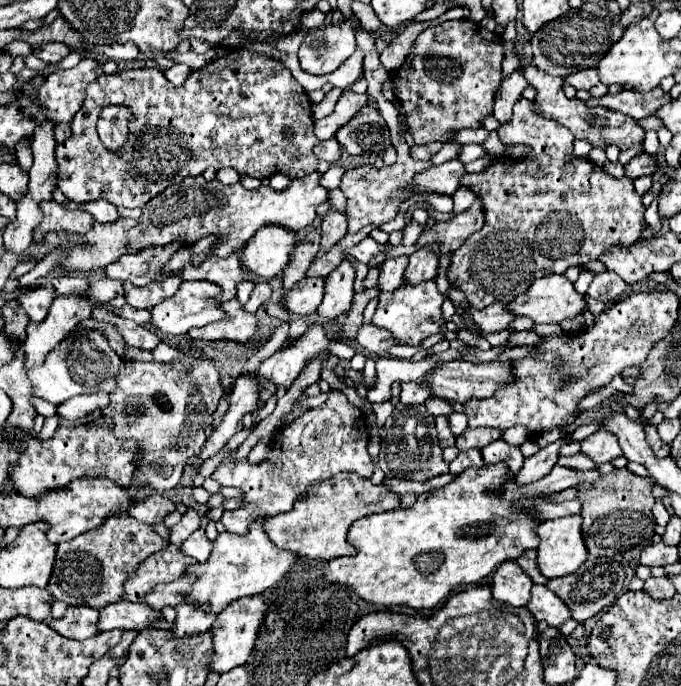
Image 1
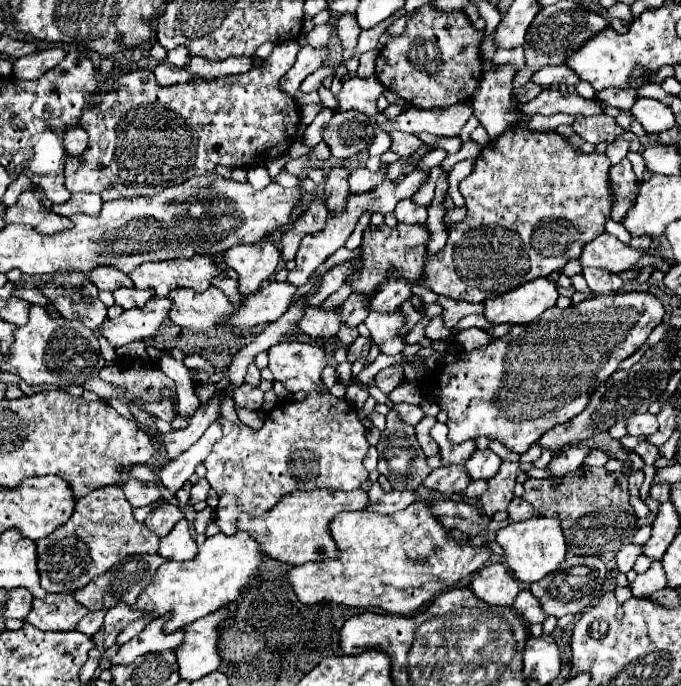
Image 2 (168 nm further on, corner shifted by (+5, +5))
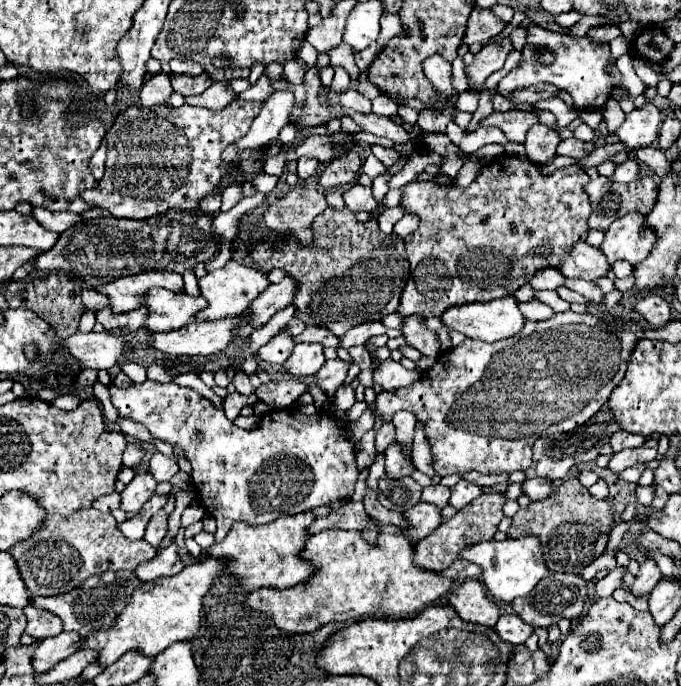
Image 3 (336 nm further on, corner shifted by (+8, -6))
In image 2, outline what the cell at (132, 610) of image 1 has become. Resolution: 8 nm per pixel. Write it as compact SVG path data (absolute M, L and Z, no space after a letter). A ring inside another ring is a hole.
M101 608L101 610L89 612L89 616L87 616L87 618L79 620L79 624L77 624L77 628L75 628L75 630L83 632L83 634L87 634L87 636L93 636L93 634L101 628L105 614L107 614L107 608Z

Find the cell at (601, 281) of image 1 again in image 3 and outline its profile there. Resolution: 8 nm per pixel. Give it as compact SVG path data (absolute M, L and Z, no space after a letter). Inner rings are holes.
M566 279L564 283L568 289L584 295L588 299L588 303L594 303L598 305L602 301L602 291L594 285L594 282L588 283L588 281L578 281L578 279Z

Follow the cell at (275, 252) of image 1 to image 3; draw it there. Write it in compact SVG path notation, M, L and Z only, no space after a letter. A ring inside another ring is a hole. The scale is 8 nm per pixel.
M228 261L226 267L216 269L200 279L200 283L198 283L200 295L208 301L208 305L204 311L196 313L196 319L198 321L216 321L216 319L226 319L226 317L236 317L242 311L246 311L248 303L252 299L256 299L268 285L270 283L262 271L258 271L254 267L244 267L236 261Z

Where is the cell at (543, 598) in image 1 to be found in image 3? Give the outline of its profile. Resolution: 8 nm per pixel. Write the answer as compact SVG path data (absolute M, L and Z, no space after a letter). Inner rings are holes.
M502 615L492 629L500 635L500 639L512 645L520 645L532 635L532 627L522 619L516 619L516 615Z

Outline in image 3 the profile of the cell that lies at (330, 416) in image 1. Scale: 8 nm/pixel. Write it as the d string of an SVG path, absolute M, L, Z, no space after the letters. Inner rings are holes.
M144 381L140 385L130 385L128 389L108 387L112 405L120 415L126 415L138 423L144 423L154 439L176 443L184 449L184 457L192 463L192 485L198 491L198 505L204 505L210 515L218 523L216 541L224 539L234 521L244 521L250 525L272 523L284 515L298 515L312 511L316 507L328 505L336 499L350 499L354 493L354 483L358 479L356 455L354 447L346 437L346 429L342 429L334 415L328 411L320 411L314 415L302 415L300 411L291 409L272 410L264 414L256 429L246 431L232 425L226 419L222 407L216 407L212 401L204 399L200 393L188 387L180 387L172 383L156 383Z

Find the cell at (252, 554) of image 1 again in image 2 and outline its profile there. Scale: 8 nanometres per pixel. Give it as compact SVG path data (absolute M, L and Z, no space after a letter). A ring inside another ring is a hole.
M243 530L231 536L219 532L207 538L203 546L199 546L199 554L195 556L195 560L163 564L157 570L155 580L151 580L151 584L139 596L135 608L145 610L145 614L157 612L157 616L173 612L171 620L165 624L165 632L173 632L227 606L229 602L235 602L255 580L261 564L263 552L253 536Z

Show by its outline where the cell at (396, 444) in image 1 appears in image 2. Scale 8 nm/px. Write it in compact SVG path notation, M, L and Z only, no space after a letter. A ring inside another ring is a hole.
M383 434L377 444L377 452L379 452L377 472L383 474L397 490L421 486L427 474L431 472L427 456L419 448L415 434L407 436Z

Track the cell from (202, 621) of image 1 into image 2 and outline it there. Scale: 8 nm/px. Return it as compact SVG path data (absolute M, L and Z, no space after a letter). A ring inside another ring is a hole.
M167 614L161 618L155 618L141 634L137 634L133 640L129 640L127 644L123 644L117 652L117 656L111 658L111 664L131 664L137 656L147 654L147 652L163 652L163 650L171 650L177 648L183 638L185 638L185 630L175 630L165 634L163 632L163 624L167 622Z

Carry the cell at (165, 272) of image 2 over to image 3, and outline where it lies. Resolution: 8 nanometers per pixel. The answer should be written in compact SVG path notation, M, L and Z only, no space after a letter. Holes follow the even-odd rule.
M144 271L92 289L110 299L112 313L128 313L140 307L140 295L144 295L144 291L148 291L150 287L162 287L172 293L184 293L182 275L172 271Z

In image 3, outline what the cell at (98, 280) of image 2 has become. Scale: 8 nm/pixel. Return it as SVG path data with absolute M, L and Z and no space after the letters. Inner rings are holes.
M92 289L82 291L82 303L84 303L84 311L98 311L108 305L108 301L104 301L104 297Z

